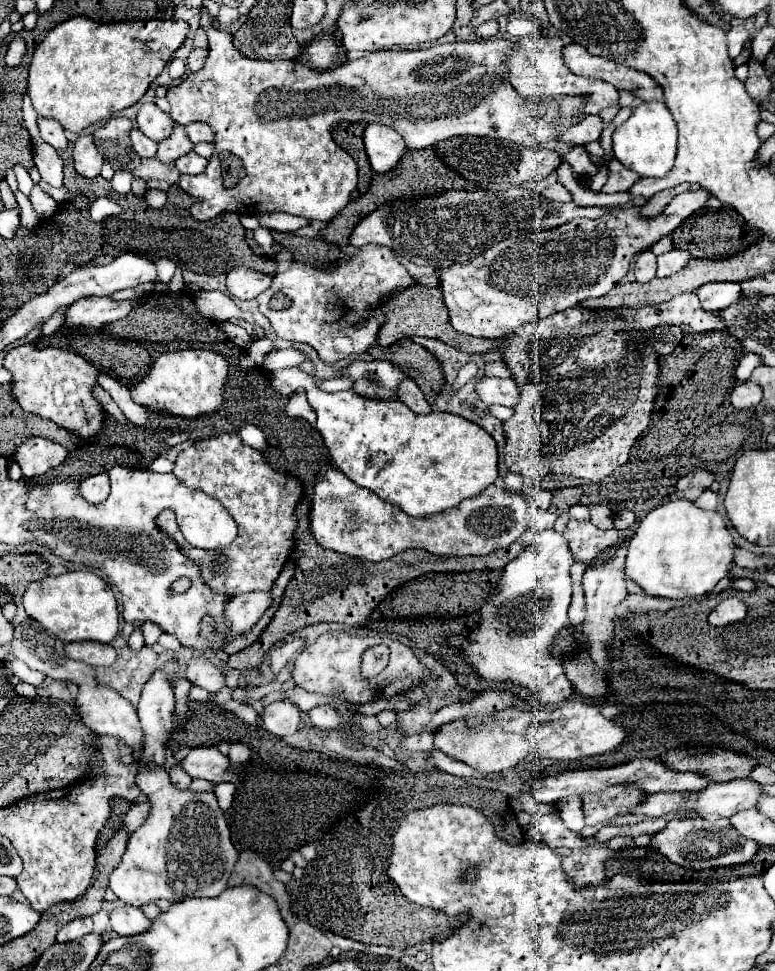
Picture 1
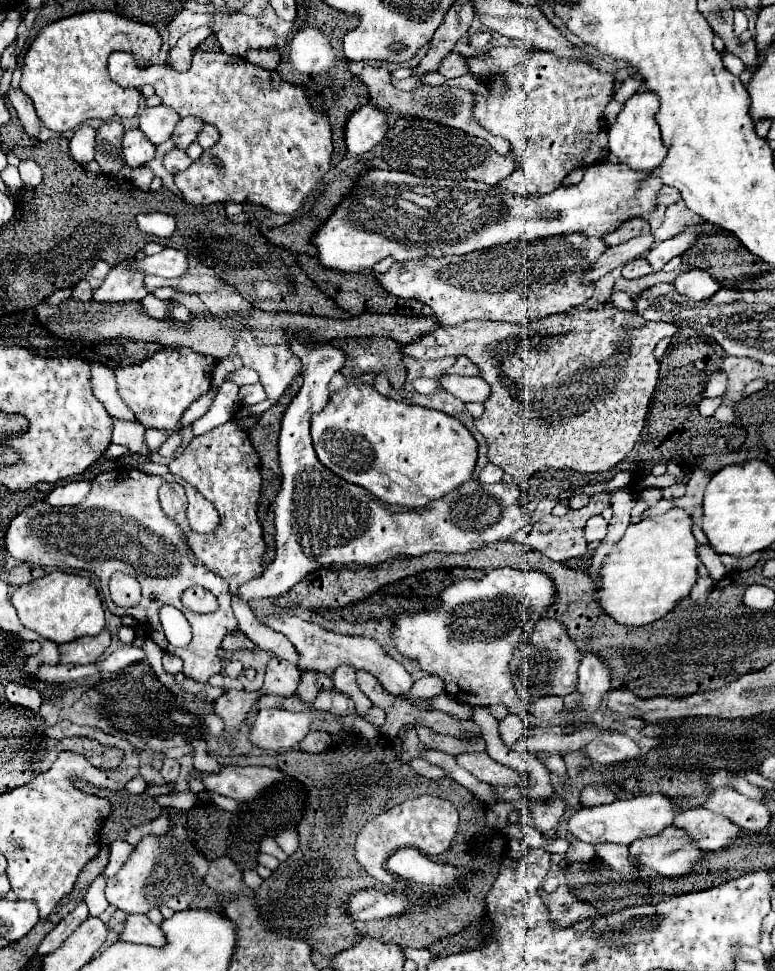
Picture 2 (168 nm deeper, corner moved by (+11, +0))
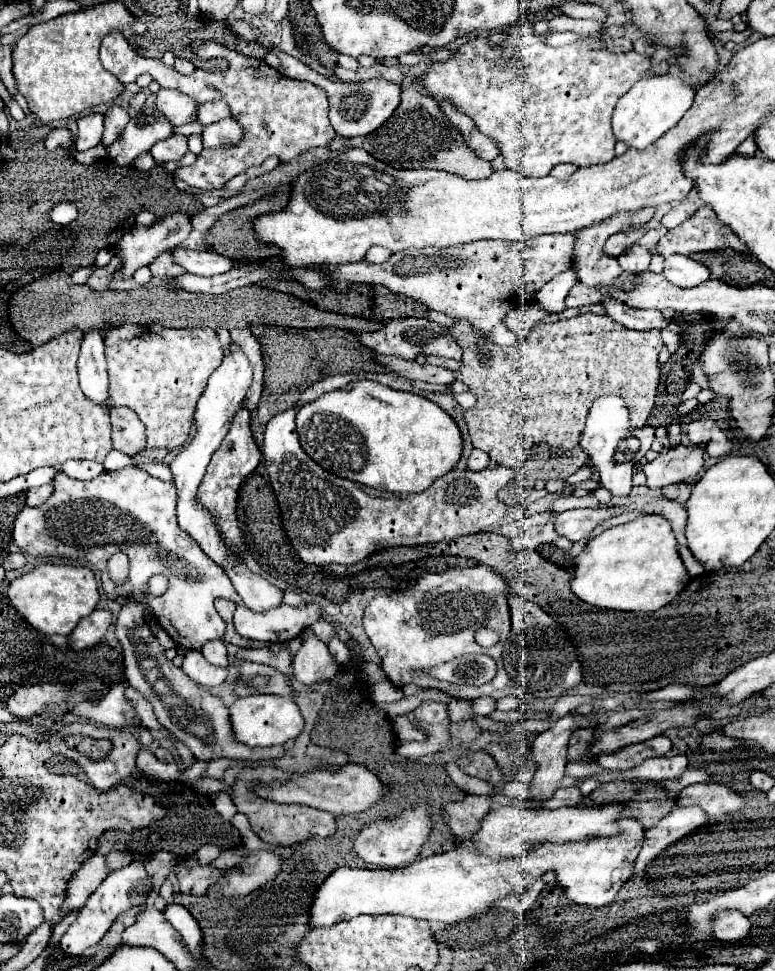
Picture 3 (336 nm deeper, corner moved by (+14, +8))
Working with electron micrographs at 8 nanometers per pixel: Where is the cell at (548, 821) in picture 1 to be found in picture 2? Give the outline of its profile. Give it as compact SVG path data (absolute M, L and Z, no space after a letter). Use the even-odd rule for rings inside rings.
M556 796L554 802L546 802L546 804L530 800L528 808L530 808L530 814L534 818L536 830L540 830L544 834L544 832L548 832L550 828L554 828L558 824L558 820L562 818L562 814L566 810L566 802L560 796Z

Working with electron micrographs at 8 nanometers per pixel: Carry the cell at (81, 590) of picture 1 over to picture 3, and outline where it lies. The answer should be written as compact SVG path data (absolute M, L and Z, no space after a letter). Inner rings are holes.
M41 564L33 572L15 578L9 584L7 596L13 608L35 630L43 634L65 634L65 636L69 636L75 630L75 626L97 608L99 602L95 574L89 568L55 566L55 564Z

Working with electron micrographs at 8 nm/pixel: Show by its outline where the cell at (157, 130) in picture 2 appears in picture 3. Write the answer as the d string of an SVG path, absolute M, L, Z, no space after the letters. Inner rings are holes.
M161 88L155 100L155 108L169 118L171 126L181 126L187 122L193 122L197 118L197 104L181 94L179 90L169 90L169 88Z

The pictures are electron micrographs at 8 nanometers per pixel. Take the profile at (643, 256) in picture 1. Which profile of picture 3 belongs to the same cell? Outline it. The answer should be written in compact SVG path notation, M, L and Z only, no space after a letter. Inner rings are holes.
M633 244L617 260L619 260L621 268L627 272L645 272L649 268L649 262L651 262L651 252L645 246Z

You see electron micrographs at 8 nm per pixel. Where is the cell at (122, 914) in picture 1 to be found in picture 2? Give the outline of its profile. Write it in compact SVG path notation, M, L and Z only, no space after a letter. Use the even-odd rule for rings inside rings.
M130 914L120 938L124 942L148 944L148 946L164 946L166 944L166 936L160 930L160 926L152 924L146 914Z

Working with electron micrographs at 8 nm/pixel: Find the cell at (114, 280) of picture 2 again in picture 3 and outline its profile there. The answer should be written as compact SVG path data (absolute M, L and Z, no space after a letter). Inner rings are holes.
M171 214L151 228L135 226L117 244L115 254L121 258L121 276L127 280L135 270L149 266L157 254L179 246L191 232L191 220L185 214Z

